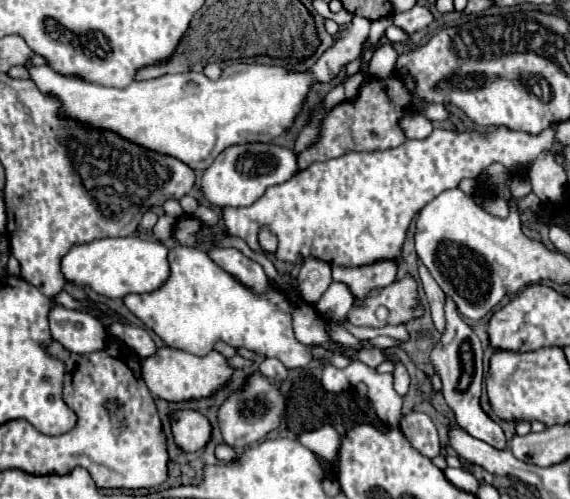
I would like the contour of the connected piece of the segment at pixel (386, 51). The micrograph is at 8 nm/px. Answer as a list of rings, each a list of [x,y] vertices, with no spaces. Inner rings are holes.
[[[383,42],[375,48],[373,58],[371,58],[371,68],[369,68],[369,76],[379,76],[385,78],[393,68],[395,68],[395,60],[397,60],[397,50],[391,42]]]

